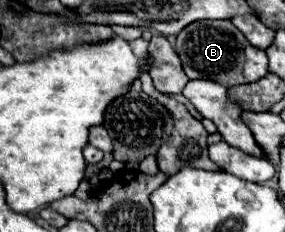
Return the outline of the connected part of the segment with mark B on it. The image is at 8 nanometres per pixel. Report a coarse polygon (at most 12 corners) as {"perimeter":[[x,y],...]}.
{"perimeter":[[196,21],[176,37],[190,79],[254,83],[268,57],[230,21]]}

